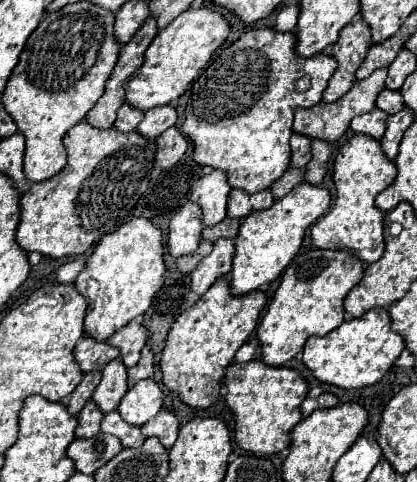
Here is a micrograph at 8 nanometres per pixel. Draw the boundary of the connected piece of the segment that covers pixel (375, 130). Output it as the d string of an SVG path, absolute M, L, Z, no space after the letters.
M374 108L372 112L368 114L362 114L362 116L356 116L350 124L350 128L354 132L360 132L360 134L370 134L372 138L382 138L382 132L386 132L386 120L388 120L388 114L382 112L380 108Z

